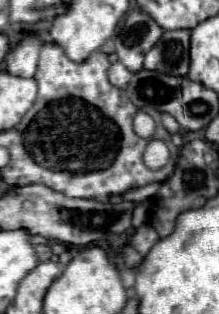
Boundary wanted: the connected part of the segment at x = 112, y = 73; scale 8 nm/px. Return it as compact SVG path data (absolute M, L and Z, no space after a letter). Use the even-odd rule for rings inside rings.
M121 62L111 64L111 68L109 68L107 74L109 74L109 82L113 86L117 86L117 88L125 88L125 84L129 82L129 76L131 76L131 72Z

